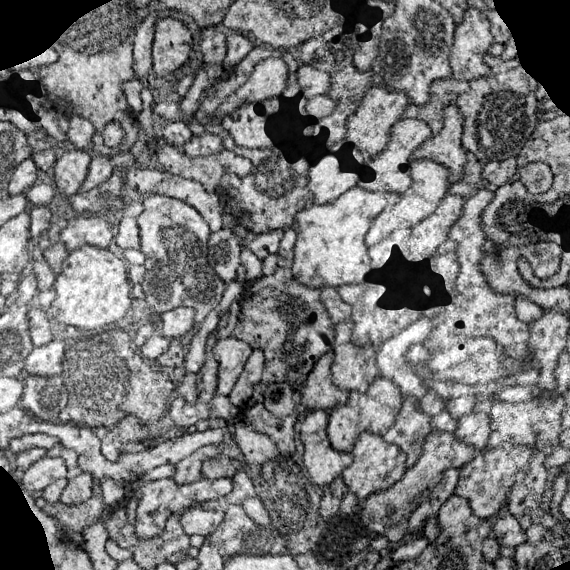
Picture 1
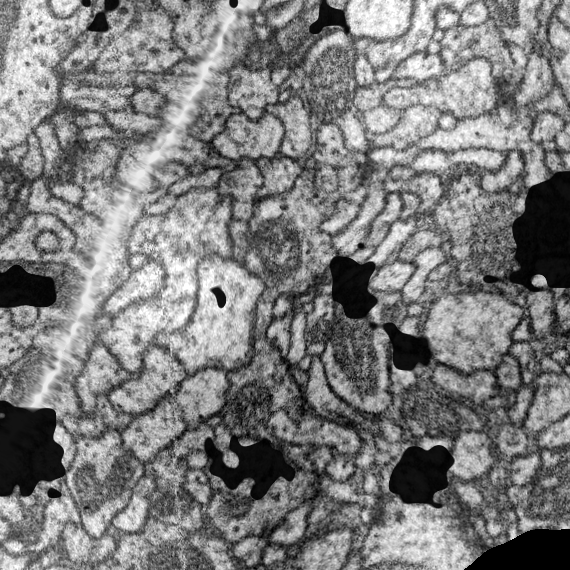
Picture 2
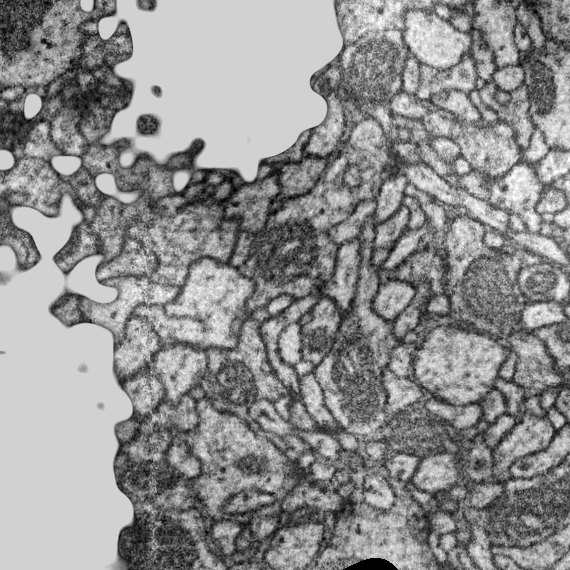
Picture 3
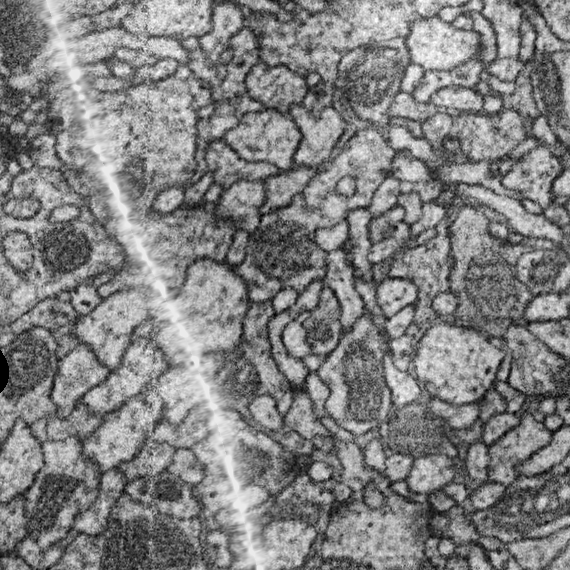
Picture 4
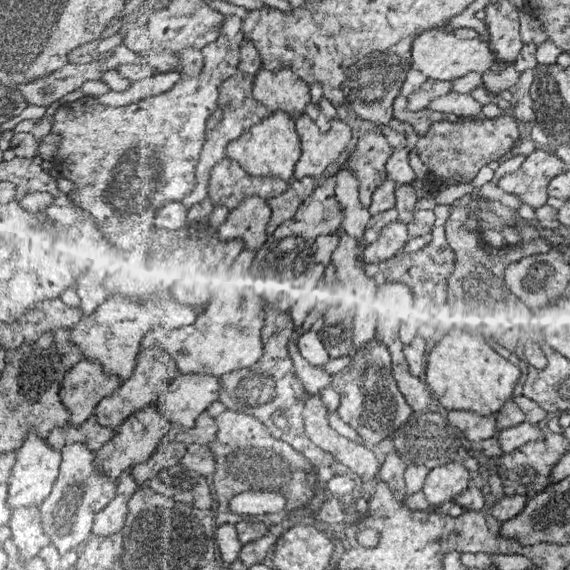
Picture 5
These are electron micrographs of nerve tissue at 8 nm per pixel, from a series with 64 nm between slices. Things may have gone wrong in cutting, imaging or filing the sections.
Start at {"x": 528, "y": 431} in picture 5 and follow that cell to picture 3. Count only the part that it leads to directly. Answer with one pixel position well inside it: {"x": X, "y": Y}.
{"x": 500, "y": 429}

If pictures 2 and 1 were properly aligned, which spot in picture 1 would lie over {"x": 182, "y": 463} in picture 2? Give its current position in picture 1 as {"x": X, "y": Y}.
{"x": 333, "y": 95}

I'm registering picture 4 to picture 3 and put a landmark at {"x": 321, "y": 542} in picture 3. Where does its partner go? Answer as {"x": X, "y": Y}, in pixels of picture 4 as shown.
{"x": 313, "y": 544}

